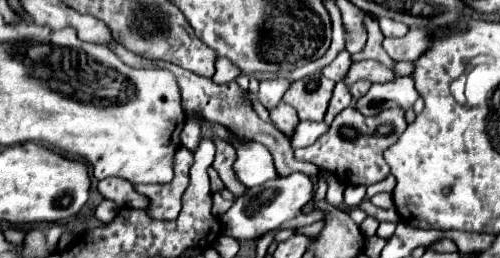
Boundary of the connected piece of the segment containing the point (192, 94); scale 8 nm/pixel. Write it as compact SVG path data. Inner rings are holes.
M121 44L113 50L125 64L129 64L135 68L167 68L177 84L179 84L179 90L181 90L181 102L183 102L183 110L191 110L191 112L199 112L201 116L205 116L207 120L211 122L221 122L223 126L227 126L229 130L233 130L237 136L243 136L245 140L253 140L253 142L259 142L263 146L267 146L267 150L271 152L273 156L273 164L275 164L275 170L277 170L277 176L287 176L287 174L293 174L293 172L305 172L307 176L313 176L313 180L317 182L317 166L315 164L309 164L309 162L299 162L293 158L293 150L289 148L289 138L279 132L271 122L265 122L257 112L255 108L247 102L245 98L245 90L237 84L237 82L227 82L227 84L215 84L211 78L201 78L189 70L183 70L175 64L167 64L167 62L157 62L143 58L143 56L137 56L129 50L125 50Z

